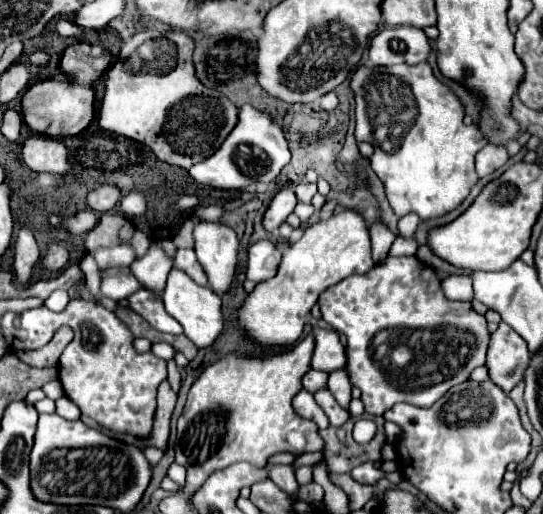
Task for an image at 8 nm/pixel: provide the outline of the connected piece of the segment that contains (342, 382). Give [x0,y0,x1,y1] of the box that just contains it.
[327,370,351,410]

